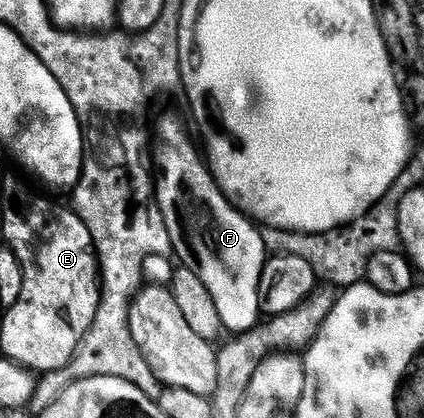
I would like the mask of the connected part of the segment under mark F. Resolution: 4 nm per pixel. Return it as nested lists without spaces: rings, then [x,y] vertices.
[[[171,122],[163,130],[163,143],[157,150],[157,181],[155,183],[155,199],[159,202],[161,216],[165,220],[165,228],[169,228],[171,237],[169,246],[180,258],[186,269],[194,270],[195,277],[209,292],[217,310],[217,322],[232,335],[238,336],[252,330],[261,321],[259,309],[259,285],[263,265],[269,257],[260,227],[247,215],[236,210],[231,201],[224,196],[221,188],[215,183],[210,169],[202,157],[191,151],[191,142],[183,135],[177,123]]]

